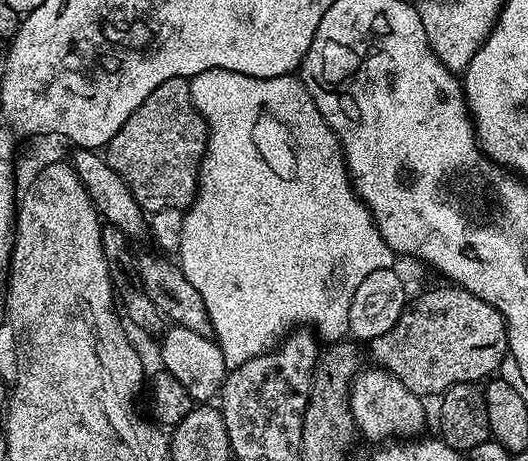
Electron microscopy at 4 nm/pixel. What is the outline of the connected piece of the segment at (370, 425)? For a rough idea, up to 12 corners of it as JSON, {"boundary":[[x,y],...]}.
{"boundary":[[379,368],[350,388],[357,431],[376,442],[415,439],[425,399]]}

